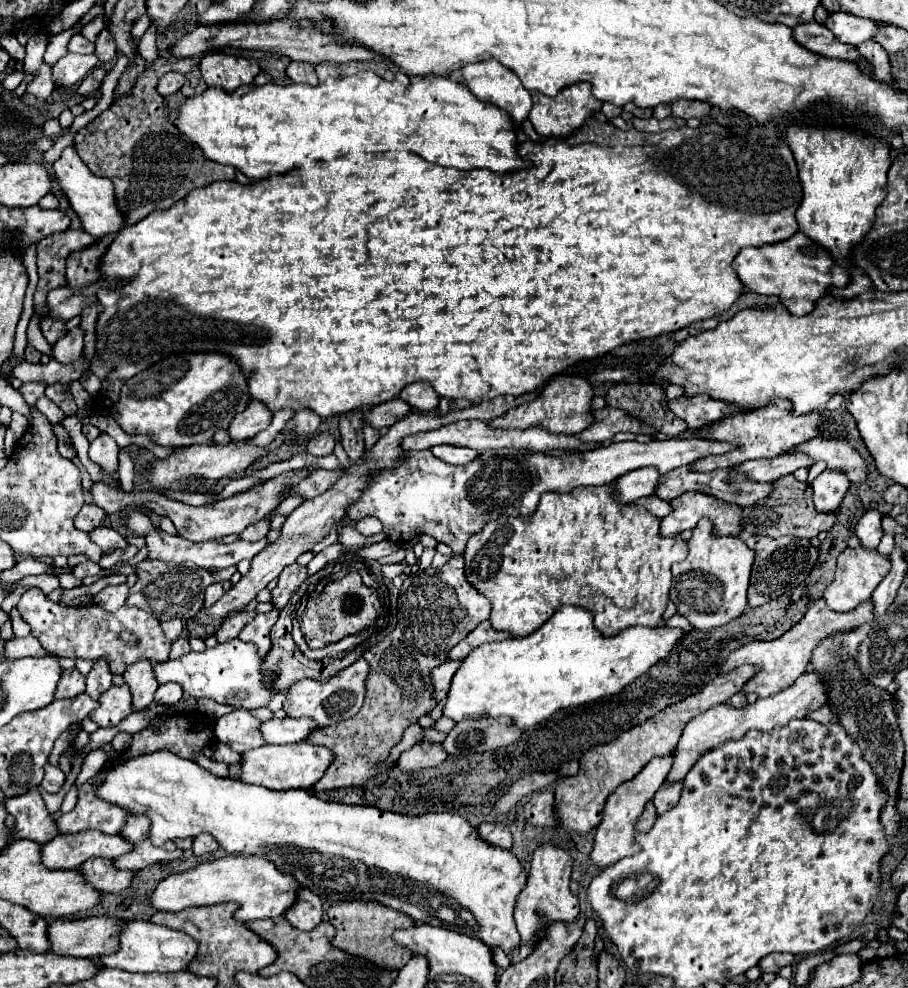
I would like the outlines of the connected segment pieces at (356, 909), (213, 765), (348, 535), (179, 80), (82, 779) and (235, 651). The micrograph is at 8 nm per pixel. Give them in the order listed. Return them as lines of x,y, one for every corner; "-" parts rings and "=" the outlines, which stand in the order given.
341,902
331,906
327,910
327,916
329,916
329,922
335,926
333,946
347,954
371,960
375,966
391,972
399,972
403,964
407,964
407,960
411,960
413,956
407,948
401,948
391,940
393,930
413,926
413,920
407,914
391,910
377,902
=
199,754
199,756
195,756
193,760
195,760
195,762
199,762
203,768
211,770
213,774
219,774
219,776
229,776
229,772
227,772
227,766
225,766
225,764
221,764
221,762
213,762
213,760
209,760
205,754
=
345,526
345,528
339,530
339,542
347,548
361,548
361,546
367,546
367,544
373,544
373,542
379,542
379,540
385,540
383,532
375,534
375,536
363,536
351,526
=
167,72
167,74
159,80
159,84
157,84
157,92
159,92
161,96
175,94
177,90
181,90
183,82
185,82
183,74
179,74
179,72
=
101,748
91,752
93,753
89,753
85,757
81,772
79,773
74,785
77,790
79,790
91,776
96,775
99,770
104,767
104,764
106,765
108,762
107,753
104,749
=
237,638
213,648
205,648
203,652
189,652
177,660
157,662
153,672
159,684
177,682
189,696
211,698
219,704
229,704
235,708
263,708
273,696
273,692
263,684
261,658
257,656
255,644
239,642

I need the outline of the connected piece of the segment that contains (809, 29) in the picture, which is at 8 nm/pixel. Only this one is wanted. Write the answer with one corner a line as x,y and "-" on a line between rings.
809,22
809,24
799,24
793,28
793,36
795,40
809,48
811,52
817,52
821,56
831,56
831,58
841,58
841,60
859,60
861,54
857,52
855,46
849,44
841,44
839,40
835,40
833,32
827,30
825,26
817,24
817,22

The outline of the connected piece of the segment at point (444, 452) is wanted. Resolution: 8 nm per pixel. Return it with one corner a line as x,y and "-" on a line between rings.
443,444
443,446
433,446
431,448
433,456
447,462
447,464
469,464
473,458
479,456
477,450
471,448
461,448
461,446
451,446
451,444

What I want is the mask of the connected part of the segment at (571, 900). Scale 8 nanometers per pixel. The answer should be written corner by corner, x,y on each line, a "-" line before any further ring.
541,844
531,860
531,870
525,888
521,890
517,898
517,908
515,908
515,922
517,930
521,934
523,944
529,944
531,940
537,938
537,934
547,926
555,922
565,922
571,924
571,920
577,920
579,916
579,900
577,896
571,894
569,890
569,878
571,878
571,856
555,848
551,844

